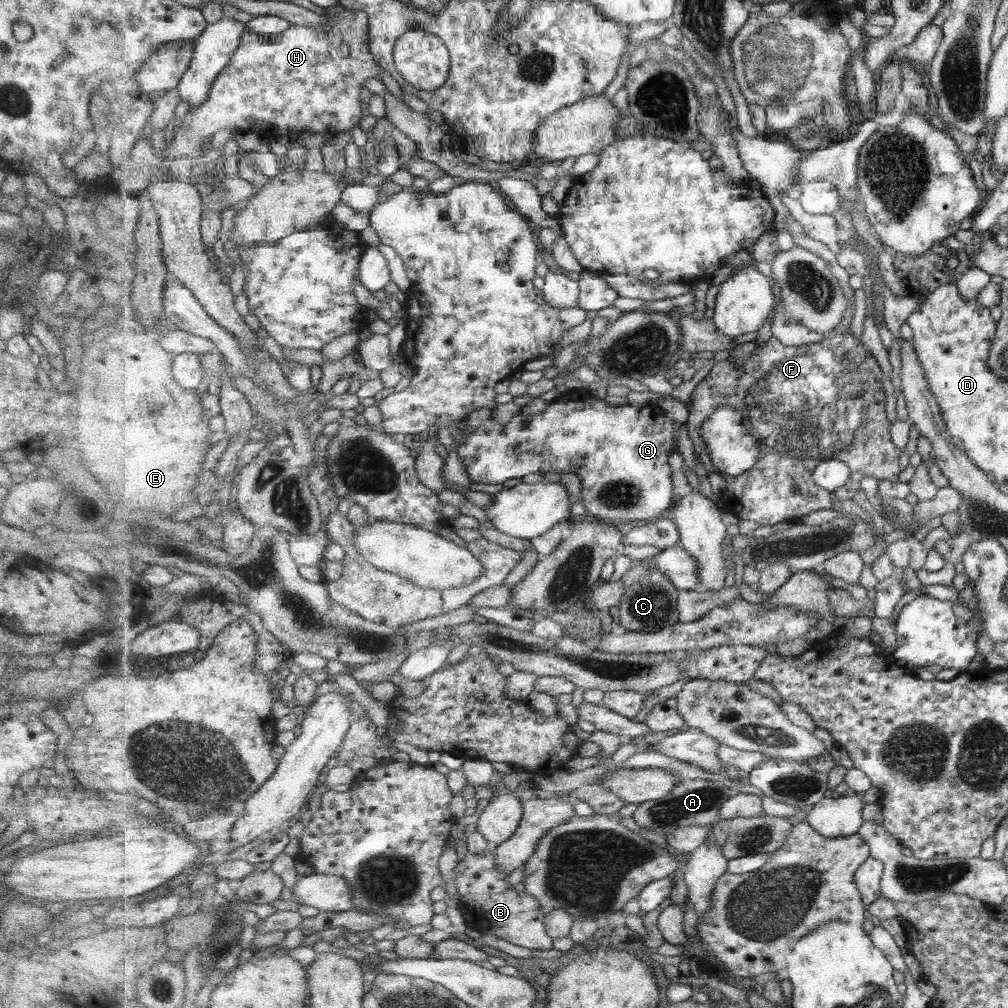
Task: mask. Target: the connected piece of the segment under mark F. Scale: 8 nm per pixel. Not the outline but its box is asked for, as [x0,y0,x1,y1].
[686,328,902,526]

